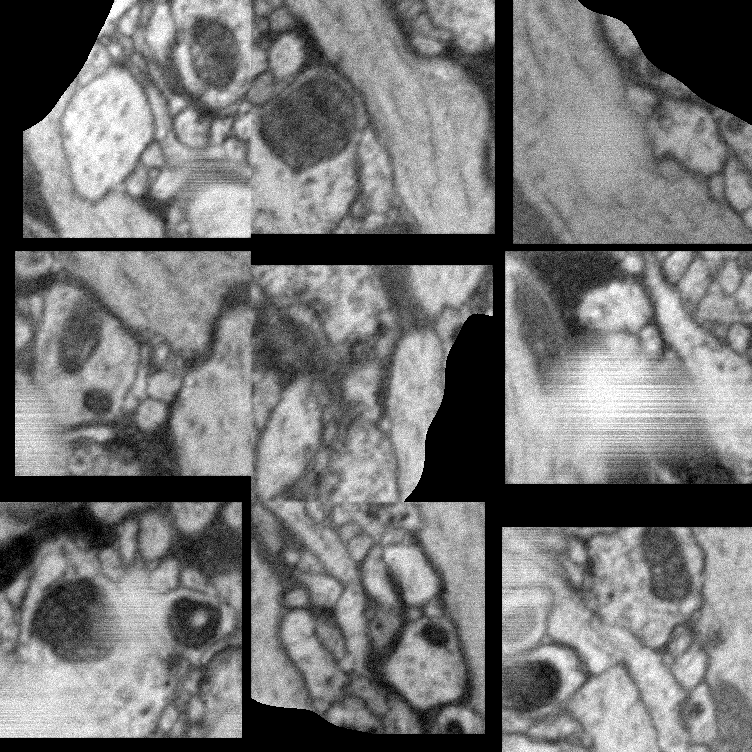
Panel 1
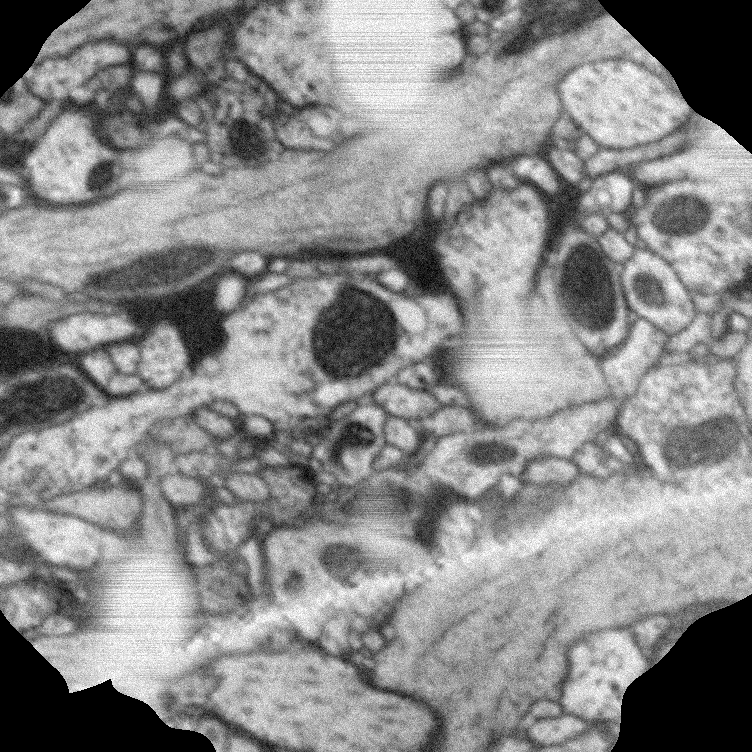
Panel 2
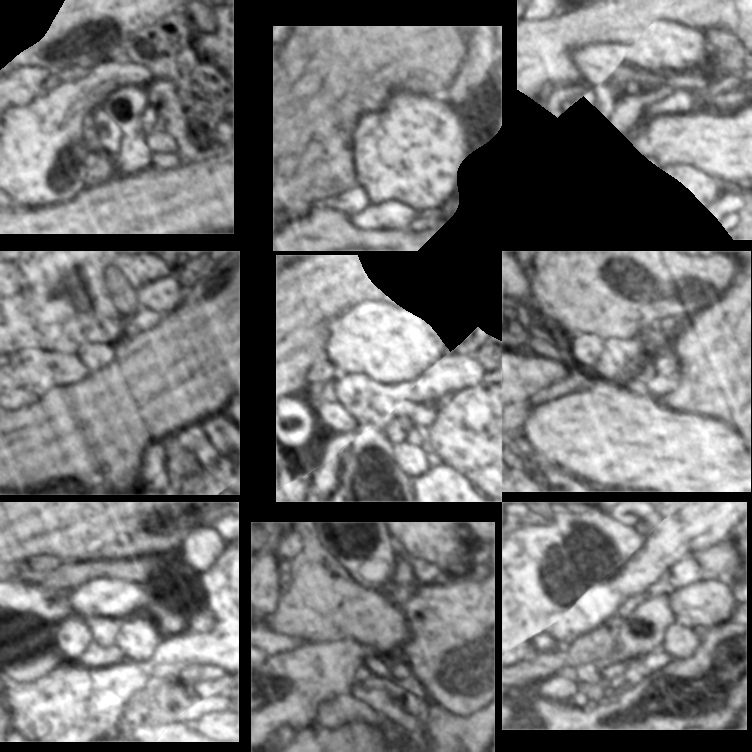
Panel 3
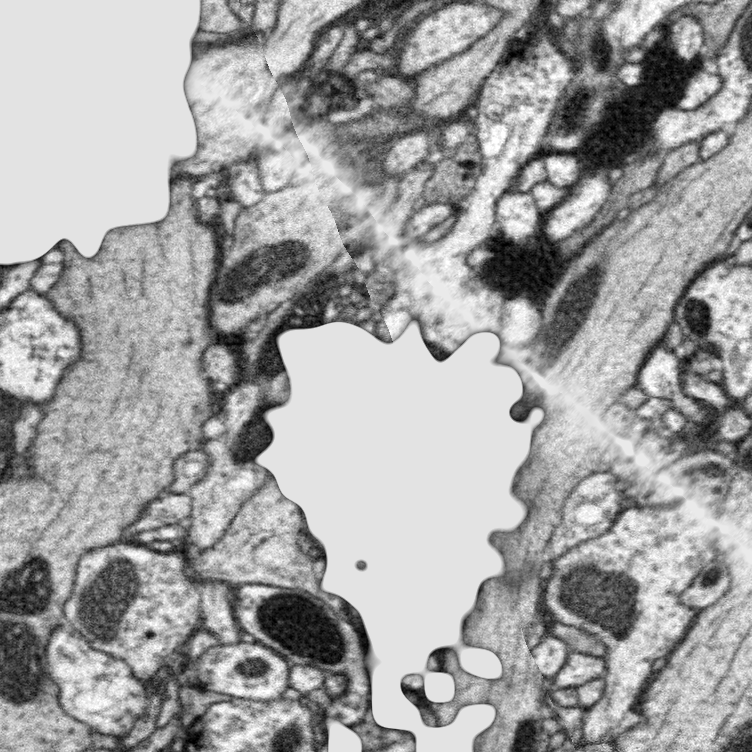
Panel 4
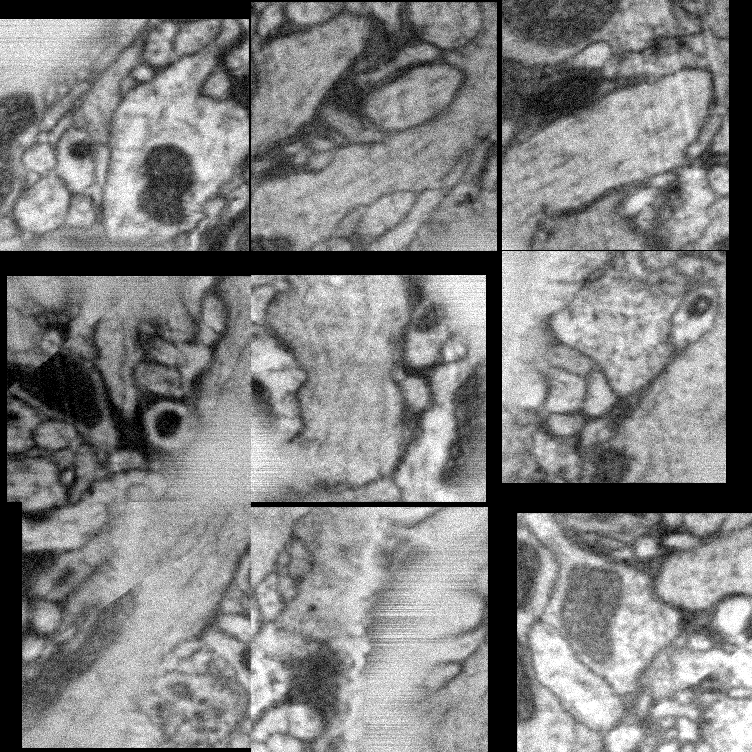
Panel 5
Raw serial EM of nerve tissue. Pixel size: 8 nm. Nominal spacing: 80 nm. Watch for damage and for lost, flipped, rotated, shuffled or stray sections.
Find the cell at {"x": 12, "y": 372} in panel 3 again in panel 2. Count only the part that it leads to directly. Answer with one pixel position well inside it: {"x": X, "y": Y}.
{"x": 323, "y": 127}

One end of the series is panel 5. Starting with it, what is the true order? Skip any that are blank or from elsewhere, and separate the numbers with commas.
5, 3, 4, 2, 1

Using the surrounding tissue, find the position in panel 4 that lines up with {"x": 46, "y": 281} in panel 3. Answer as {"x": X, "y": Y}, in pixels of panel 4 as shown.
{"x": 640, "y": 599}

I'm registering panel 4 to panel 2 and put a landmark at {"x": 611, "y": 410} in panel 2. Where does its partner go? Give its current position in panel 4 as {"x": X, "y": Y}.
{"x": 195, "y": 556}

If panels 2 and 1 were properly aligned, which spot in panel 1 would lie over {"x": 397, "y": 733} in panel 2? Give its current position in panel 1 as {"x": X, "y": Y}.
{"x": 248, "y": 317}

